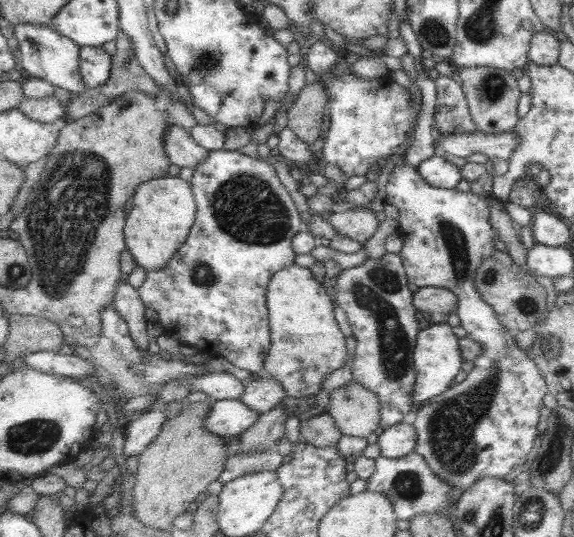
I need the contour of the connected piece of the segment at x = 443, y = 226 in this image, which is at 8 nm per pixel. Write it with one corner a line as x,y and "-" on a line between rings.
404,158
394,164
390,173
385,202
393,204
399,210
399,235
404,239
399,255
403,259
409,281
418,288
436,287
454,291
459,297
456,314
460,324
468,332
468,337
485,346
483,354
473,361
474,367
466,378
461,383
454,384
444,394
428,400
416,412
417,419
413,424
418,433
415,451
424,456
436,475
448,481
452,487
462,488
464,492
486,476
503,477
514,466
524,464
528,452
532,450
538,408
542,406
540,400
546,392
543,376
540,376
535,361
515,346
512,332
500,324
494,310
483,302
475,286
476,274
484,257
496,253
494,240
498,239
498,235
490,224
490,202
470,190
431,185
418,171
418,167

